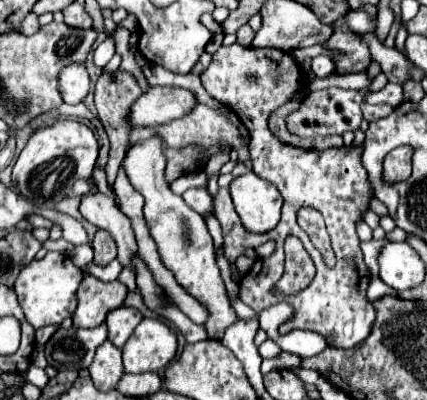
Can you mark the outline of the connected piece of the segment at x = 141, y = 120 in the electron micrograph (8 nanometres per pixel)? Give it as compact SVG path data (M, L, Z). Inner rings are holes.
M155 86L135 100L127 122L133 126L169 124L171 120L189 114L195 104L197 102L189 90Z

